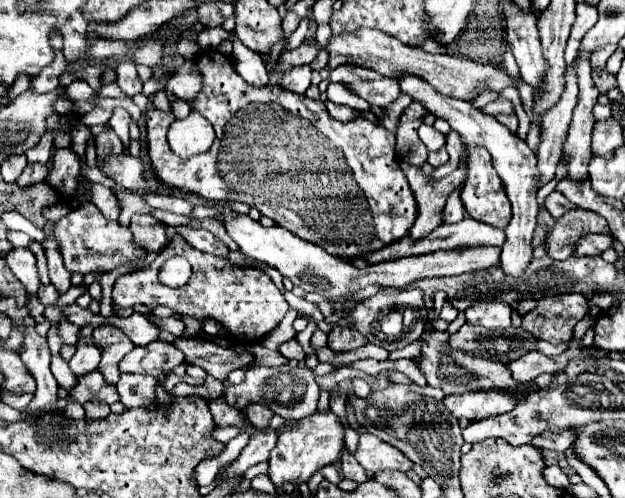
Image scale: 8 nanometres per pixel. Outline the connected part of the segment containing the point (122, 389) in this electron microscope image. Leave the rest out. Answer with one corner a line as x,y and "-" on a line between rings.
122,374
116,384
120,402
126,408
138,408
150,404
156,396
154,388
156,388
156,378
142,374

